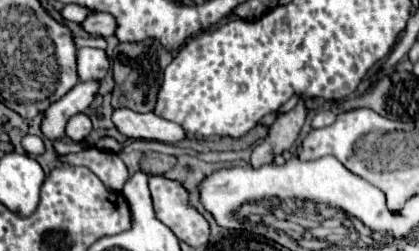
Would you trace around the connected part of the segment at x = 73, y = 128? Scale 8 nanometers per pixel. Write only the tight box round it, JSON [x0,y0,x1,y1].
[66,113,92,143]

